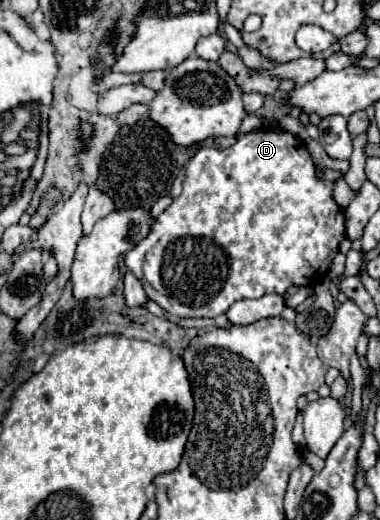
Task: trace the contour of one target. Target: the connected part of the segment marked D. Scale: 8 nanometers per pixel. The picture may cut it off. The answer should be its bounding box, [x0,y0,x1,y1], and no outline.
[124,127,346,319]

